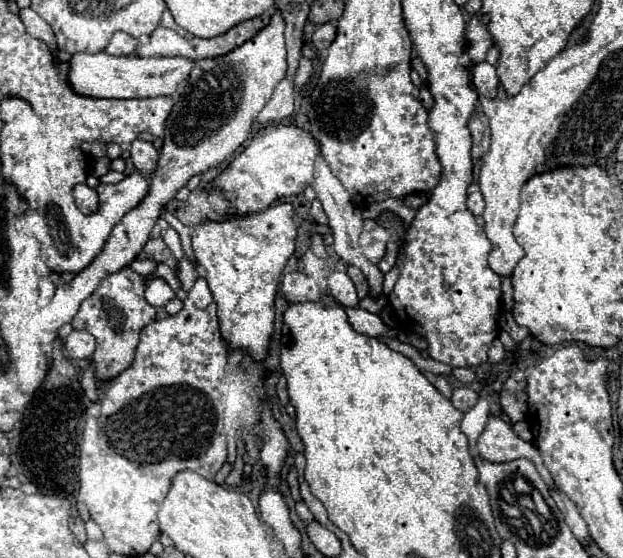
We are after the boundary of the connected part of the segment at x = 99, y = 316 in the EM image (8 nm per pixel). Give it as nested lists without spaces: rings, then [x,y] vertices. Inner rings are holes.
[[[122,268],[120,272],[106,276],[98,284],[94,294],[80,306],[78,314],[72,320],[72,328],[88,330],[96,338],[98,346],[92,360],[96,364],[96,378],[100,382],[118,376],[132,364],[134,350],[138,346],[138,334],[156,316],[156,308],[152,308],[146,302],[144,290],[146,290],[146,278],[130,268]]]

